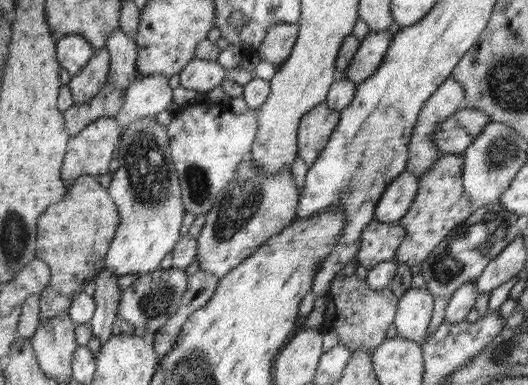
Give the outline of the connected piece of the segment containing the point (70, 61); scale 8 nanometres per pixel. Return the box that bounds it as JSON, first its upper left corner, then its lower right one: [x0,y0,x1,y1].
[56,33,94,76]

